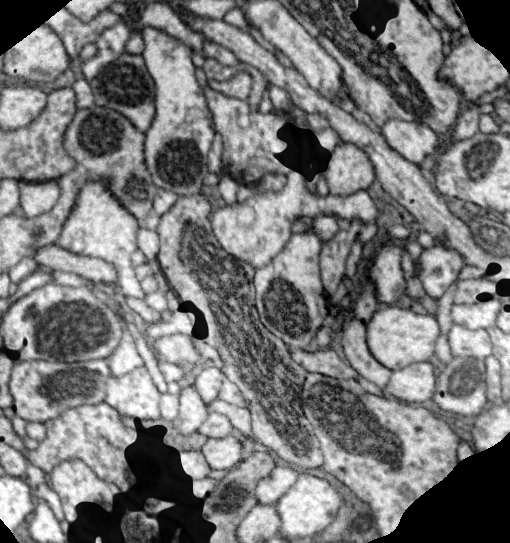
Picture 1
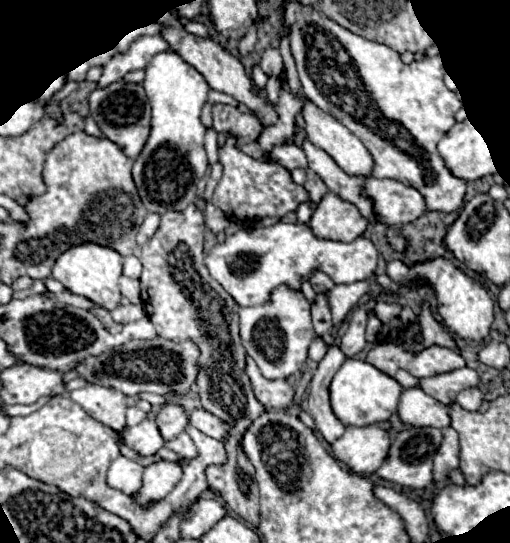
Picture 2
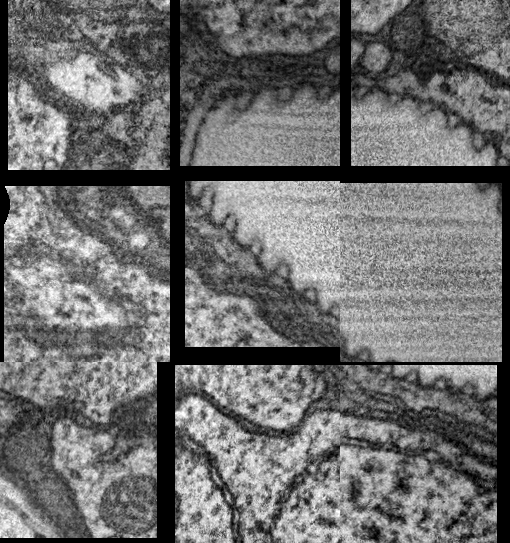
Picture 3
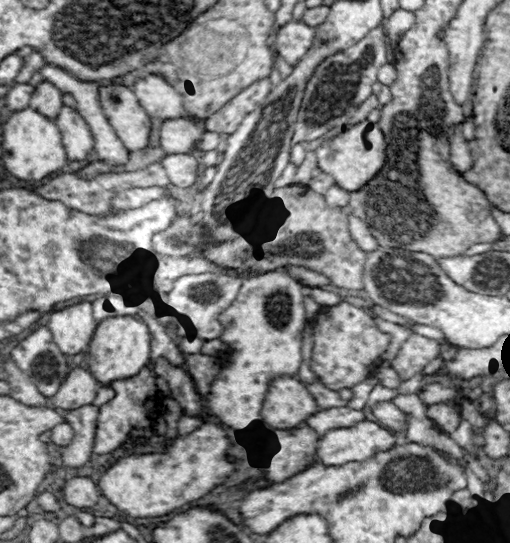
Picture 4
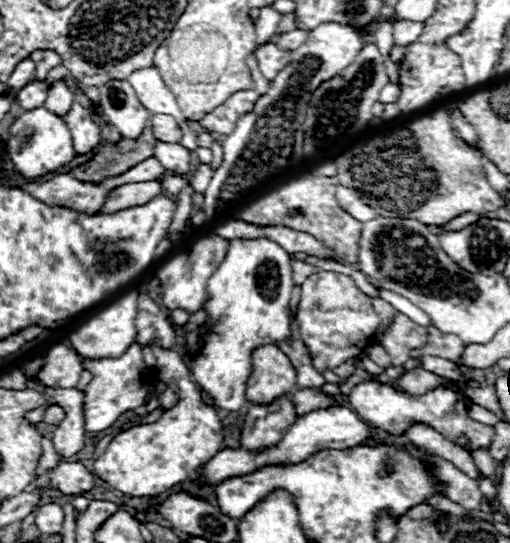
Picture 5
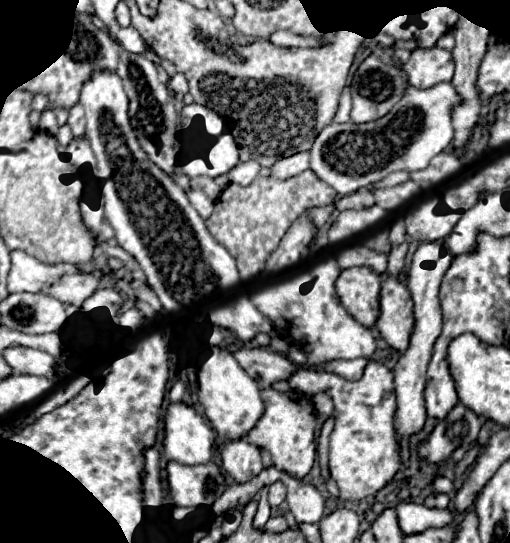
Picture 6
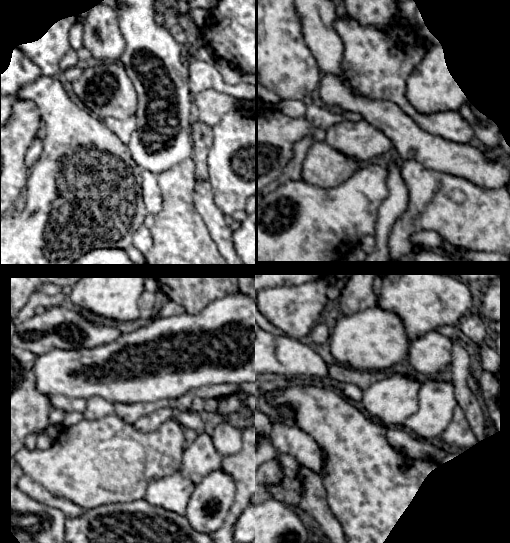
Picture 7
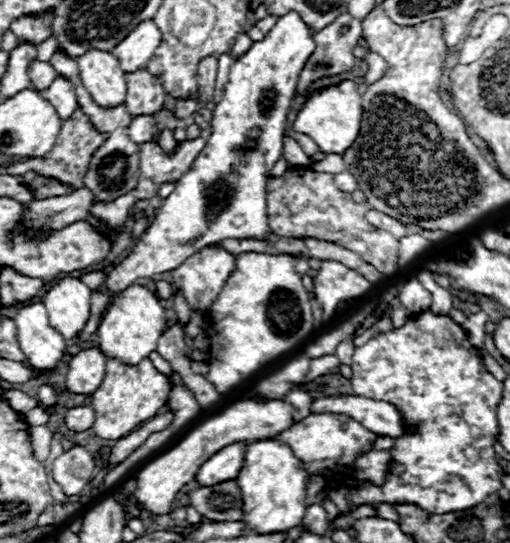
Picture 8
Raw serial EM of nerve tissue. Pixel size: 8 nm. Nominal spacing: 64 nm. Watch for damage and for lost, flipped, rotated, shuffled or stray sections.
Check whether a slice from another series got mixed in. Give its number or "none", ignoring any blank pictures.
3

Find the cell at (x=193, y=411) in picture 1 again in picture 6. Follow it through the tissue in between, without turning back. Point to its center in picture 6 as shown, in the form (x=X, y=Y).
(x=74, y=289)

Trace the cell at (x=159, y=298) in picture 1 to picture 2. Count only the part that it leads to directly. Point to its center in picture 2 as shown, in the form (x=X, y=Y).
(x=122, y=314)

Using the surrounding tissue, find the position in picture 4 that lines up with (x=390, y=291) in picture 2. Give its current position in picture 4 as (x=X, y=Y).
(x=191, y=425)

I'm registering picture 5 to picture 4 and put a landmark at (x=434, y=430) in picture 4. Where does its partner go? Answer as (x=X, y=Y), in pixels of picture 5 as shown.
(x=431, y=424)

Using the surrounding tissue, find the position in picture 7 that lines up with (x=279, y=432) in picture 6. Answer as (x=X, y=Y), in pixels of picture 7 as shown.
(x=421, y=303)

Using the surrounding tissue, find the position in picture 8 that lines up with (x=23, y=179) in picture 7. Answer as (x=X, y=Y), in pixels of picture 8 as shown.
(x=469, y=118)

